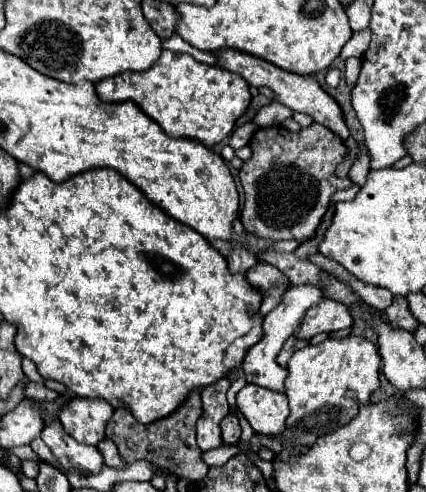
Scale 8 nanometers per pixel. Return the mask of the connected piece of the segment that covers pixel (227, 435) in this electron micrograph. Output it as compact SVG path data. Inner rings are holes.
M228 413L224 417L224 421L220 423L220 429L222 429L222 443L224 445L238 443L238 439L240 439L240 423L238 423L238 417L234 413Z

